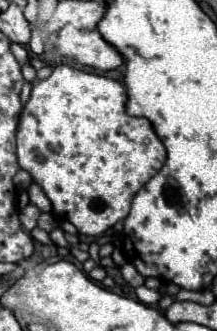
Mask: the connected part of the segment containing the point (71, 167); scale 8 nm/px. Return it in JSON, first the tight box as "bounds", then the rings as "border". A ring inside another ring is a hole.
{"bounds":[17,65,165,237],"border":[[[57,65],[45,81],[37,81],[29,101],[23,105],[17,127],[17,157],[33,181],[45,191],[53,205],[53,215],[69,219],[79,233],[99,237],[117,221],[125,219],[135,193],[165,163],[165,147],[155,135],[151,123],[143,117],[131,117],[125,111],[127,89],[123,83],[103,74]]]}

